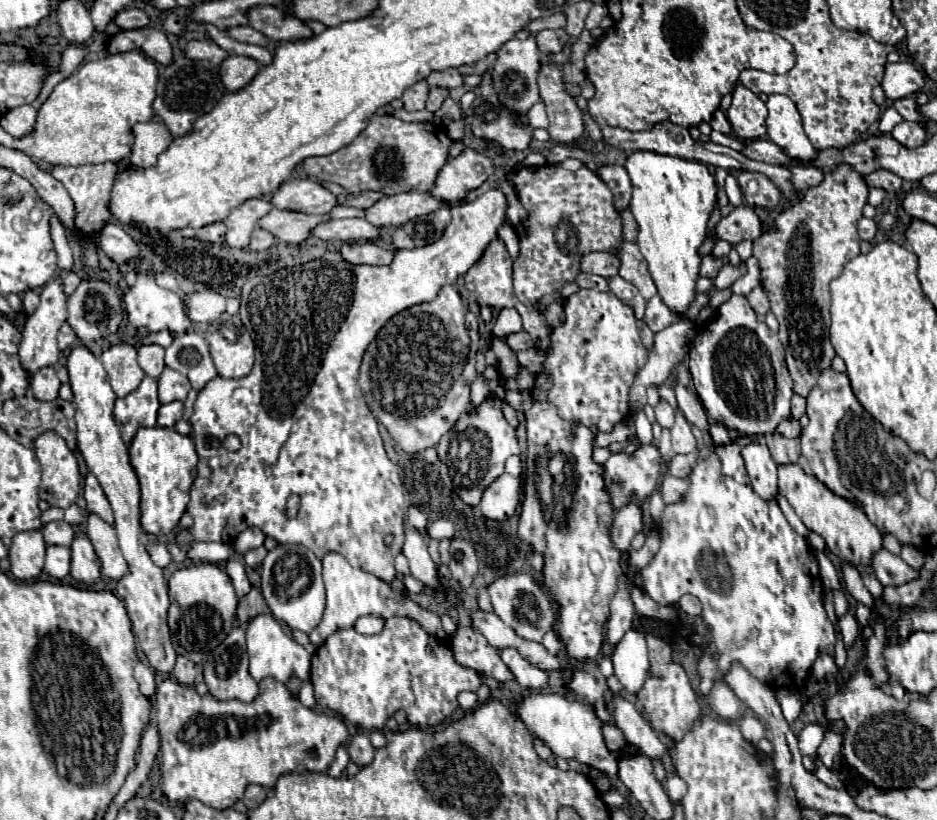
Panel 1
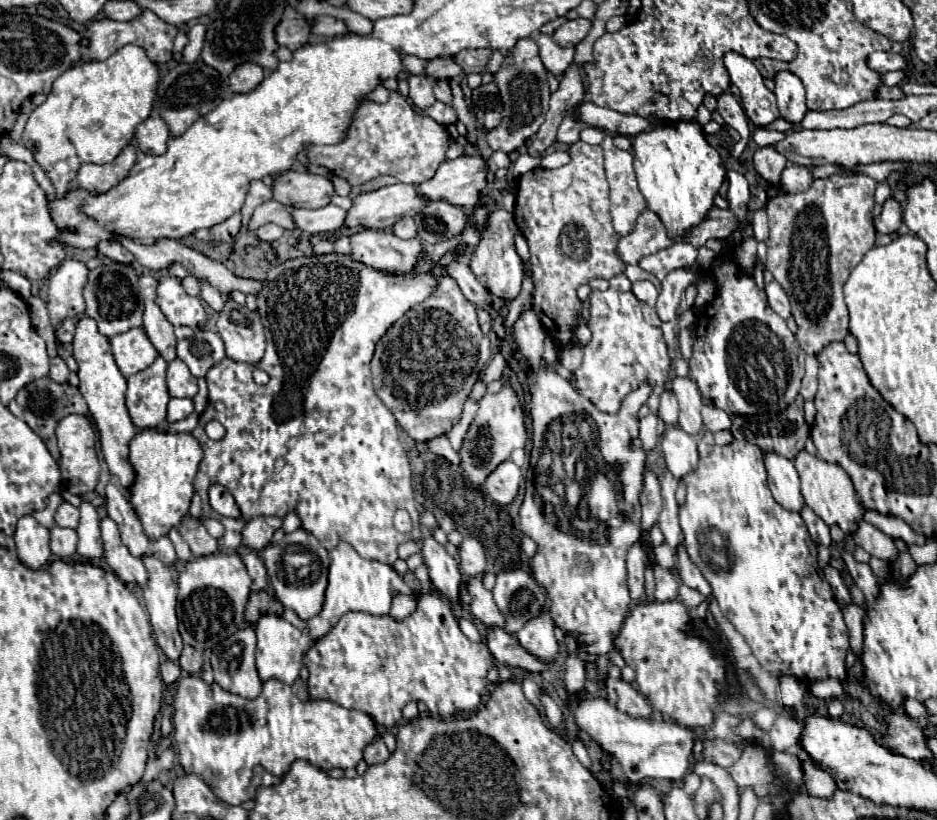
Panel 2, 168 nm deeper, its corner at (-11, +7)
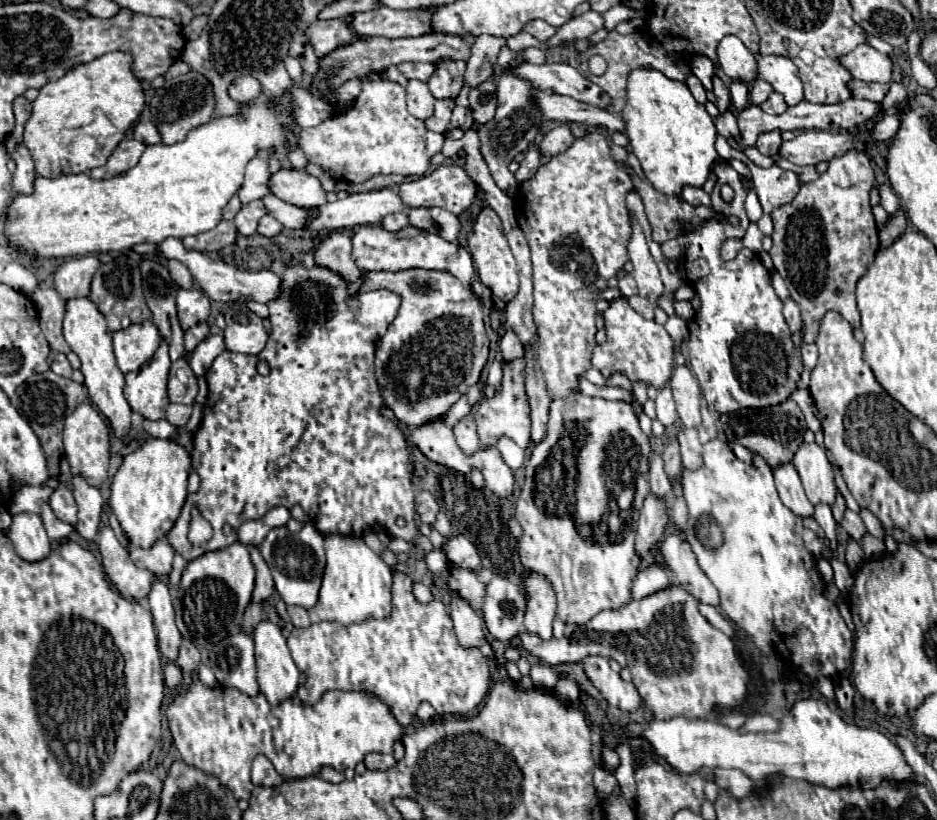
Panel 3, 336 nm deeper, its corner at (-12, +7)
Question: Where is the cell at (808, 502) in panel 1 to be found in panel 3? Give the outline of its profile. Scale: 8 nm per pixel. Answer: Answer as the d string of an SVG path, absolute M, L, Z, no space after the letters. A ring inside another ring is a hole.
M802 443L792 463L802 479L808 501L812 505L822 503L832 507L838 495L838 487L834 483L834 469L826 459L824 449L816 443Z

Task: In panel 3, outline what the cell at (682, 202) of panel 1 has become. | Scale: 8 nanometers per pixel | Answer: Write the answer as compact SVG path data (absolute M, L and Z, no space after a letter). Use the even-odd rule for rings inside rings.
M636 69L628 77L628 103L622 111L622 119L626 123L626 135L630 139L630 149L638 157L646 179L658 193L680 197L684 187L702 189L702 185L710 177L712 167L718 157L718 153L714 149L716 127L714 127L714 121L710 119L710 115L706 113L704 105L696 103L690 89L686 87L686 83L670 81L668 77L664 77L662 73L658 73L654 69L650 69L650 71Z

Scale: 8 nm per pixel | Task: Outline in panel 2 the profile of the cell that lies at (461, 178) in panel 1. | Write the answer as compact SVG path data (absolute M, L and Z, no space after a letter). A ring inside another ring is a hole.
M463 155L453 161L443 161L437 173L417 185L417 193L429 201L449 201L451 205L471 211L479 205L479 195L487 187L487 163L481 155Z

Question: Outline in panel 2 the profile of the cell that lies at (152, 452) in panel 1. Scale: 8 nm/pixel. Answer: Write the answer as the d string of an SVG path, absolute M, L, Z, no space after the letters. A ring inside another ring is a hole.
M145 429L133 437L129 463L135 471L135 481L127 489L127 493L149 539L167 535L187 515L193 495L193 479L197 475L201 457L201 445L191 433L167 433L159 429Z

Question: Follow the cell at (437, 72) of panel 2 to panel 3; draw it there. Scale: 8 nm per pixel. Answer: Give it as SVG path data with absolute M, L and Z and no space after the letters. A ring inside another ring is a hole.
M402 63L402 65L398 65L398 71L404 73L406 79L428 81L432 77L432 73L436 71L436 65L434 63Z

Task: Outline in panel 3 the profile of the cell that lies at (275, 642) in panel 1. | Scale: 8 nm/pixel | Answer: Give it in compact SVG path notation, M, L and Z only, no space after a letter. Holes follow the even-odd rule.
M260 621L258 627L254 629L254 643L256 643L256 667L258 667L260 693L266 695L270 705L278 705L278 701L294 697L300 685L300 671L290 655L282 629L272 621Z

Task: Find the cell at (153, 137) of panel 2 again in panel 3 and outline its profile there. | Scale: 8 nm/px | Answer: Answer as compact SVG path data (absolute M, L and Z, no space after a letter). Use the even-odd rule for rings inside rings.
M136 123L134 129L132 129L132 137L142 141L144 145L156 145L156 143L162 143L162 137L158 133L158 129L154 127L154 123Z

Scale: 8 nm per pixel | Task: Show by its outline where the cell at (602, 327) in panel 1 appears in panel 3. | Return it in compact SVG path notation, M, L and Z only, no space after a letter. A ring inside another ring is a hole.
M622 295L610 301L610 307L604 311L604 323L606 341L594 347L592 367L598 369L606 379L614 373L624 373L634 383L644 381L656 389L666 387L674 371L674 343L668 331L658 323L648 323L628 305L628 299Z

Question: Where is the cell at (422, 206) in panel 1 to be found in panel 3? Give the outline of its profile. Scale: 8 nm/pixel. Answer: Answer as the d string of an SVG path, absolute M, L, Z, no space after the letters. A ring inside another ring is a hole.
M384 187L378 191L352 193L334 203L326 203L314 213L318 213L318 221L310 221L308 229L348 229L356 225L378 225L386 215L400 213L404 209L404 201L396 189Z

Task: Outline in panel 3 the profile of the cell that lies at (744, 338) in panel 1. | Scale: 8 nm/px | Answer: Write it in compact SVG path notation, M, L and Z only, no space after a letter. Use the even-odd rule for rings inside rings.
M726 161L716 163L714 173L718 175L718 183L712 191L712 207L718 209L718 213L738 217L738 225L706 223L706 225L702 225L702 229L698 229L698 233L686 233L686 235L678 237L678 241L686 247L686 253L680 257L684 281L692 285L692 289L698 293L698 297L702 301L700 315L696 315L688 323L688 329L690 329L690 339L686 341L686 349L690 351L688 363L690 363L692 373L700 381L702 395L710 409L714 409L718 413L730 413L730 411L744 409L744 407L752 407L752 409L774 407L774 405L780 405L782 401L786 401L792 395L792 391L796 389L796 383L800 381L800 375L802 375L800 349L794 347L794 343L790 339L790 329L782 315L782 301L774 293L774 289L770 285L770 271L764 269L764 265L760 263L760 257L756 253L752 253L750 249L740 249L732 261L724 261L720 257L722 243L726 239L742 239L748 229L750 221L744 211L744 199L746 199L748 191L742 183L742 175L738 175L730 163L726 163ZM722 185L730 185L734 189L736 205L730 205L720 197Z

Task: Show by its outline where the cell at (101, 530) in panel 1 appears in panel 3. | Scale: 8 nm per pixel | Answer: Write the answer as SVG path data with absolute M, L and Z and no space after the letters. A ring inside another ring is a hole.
M110 525L100 529L98 549L102 555L102 565L106 569L106 575L124 597L142 599L150 593L154 575L148 569L140 569L130 561L130 555L122 547L122 543L116 539Z

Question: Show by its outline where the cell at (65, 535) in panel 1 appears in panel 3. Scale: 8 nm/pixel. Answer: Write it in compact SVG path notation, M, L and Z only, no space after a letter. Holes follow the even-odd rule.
M60 485L52 497L50 497L50 507L54 511L54 515L64 521L64 523L70 523L70 525L76 525L76 513L78 513L78 507L76 507L76 501L72 497L72 491L70 487L66 485Z

